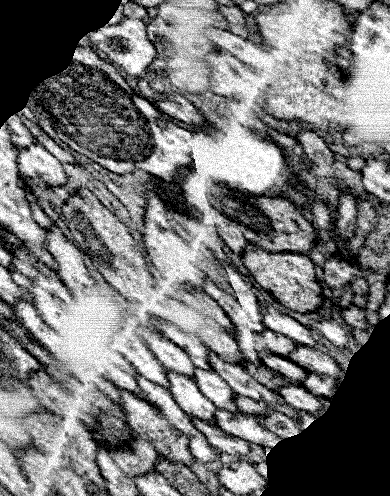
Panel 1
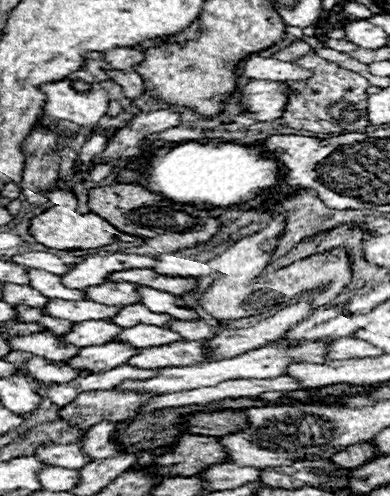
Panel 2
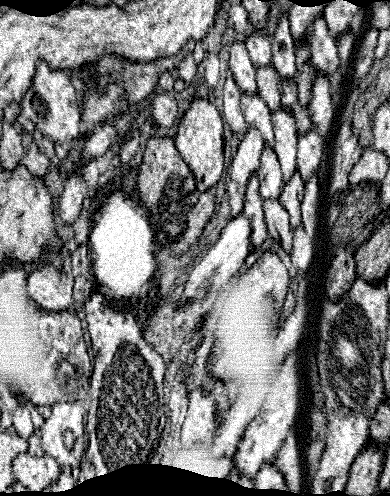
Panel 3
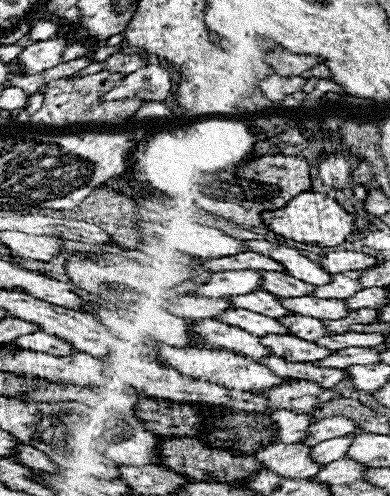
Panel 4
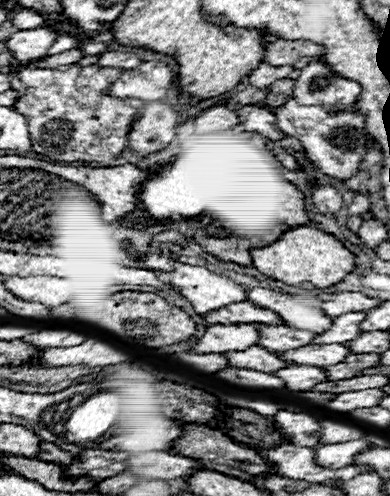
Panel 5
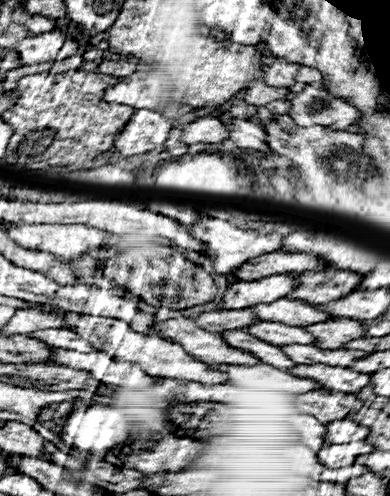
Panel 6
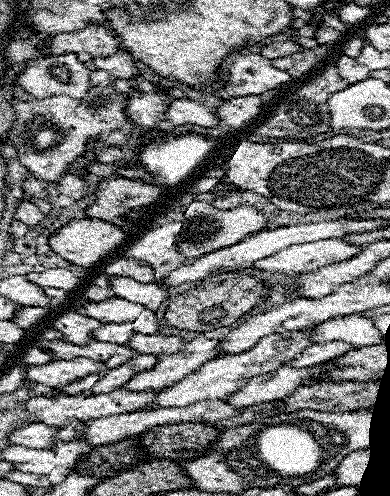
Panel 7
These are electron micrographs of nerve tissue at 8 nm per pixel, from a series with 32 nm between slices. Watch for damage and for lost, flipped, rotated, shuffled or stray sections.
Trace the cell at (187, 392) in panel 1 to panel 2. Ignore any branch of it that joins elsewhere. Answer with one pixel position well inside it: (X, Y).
(95, 359)

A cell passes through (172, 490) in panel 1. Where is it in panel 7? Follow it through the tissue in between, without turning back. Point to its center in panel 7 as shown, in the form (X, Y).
(38, 435)

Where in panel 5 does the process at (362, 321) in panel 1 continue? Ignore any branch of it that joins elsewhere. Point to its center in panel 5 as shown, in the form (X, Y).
(373, 232)

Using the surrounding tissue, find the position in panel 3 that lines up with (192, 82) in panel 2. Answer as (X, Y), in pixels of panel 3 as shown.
(30, 224)

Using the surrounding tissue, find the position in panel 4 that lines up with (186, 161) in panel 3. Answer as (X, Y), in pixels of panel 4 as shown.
(289, 202)

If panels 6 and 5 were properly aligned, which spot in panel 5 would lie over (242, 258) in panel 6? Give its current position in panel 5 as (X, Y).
(222, 304)

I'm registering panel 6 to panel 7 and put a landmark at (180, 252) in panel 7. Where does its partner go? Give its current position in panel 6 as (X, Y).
(201, 222)

